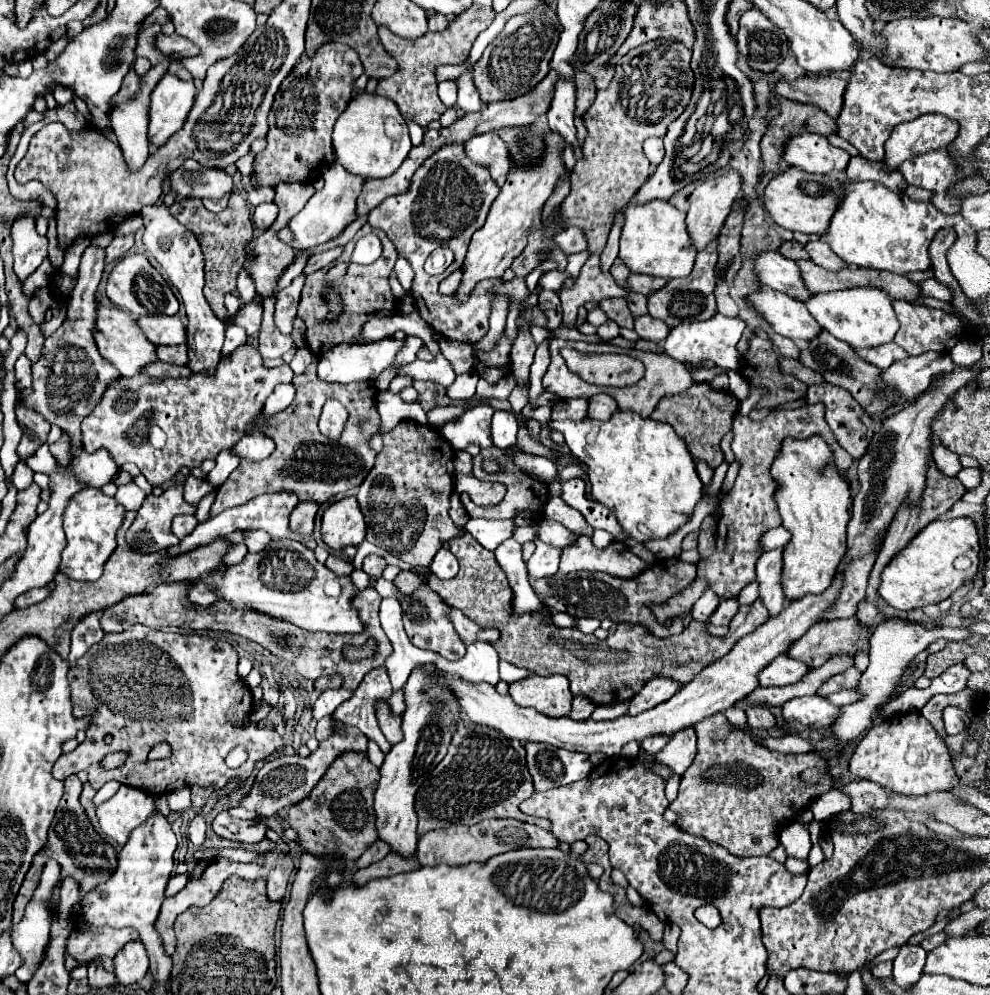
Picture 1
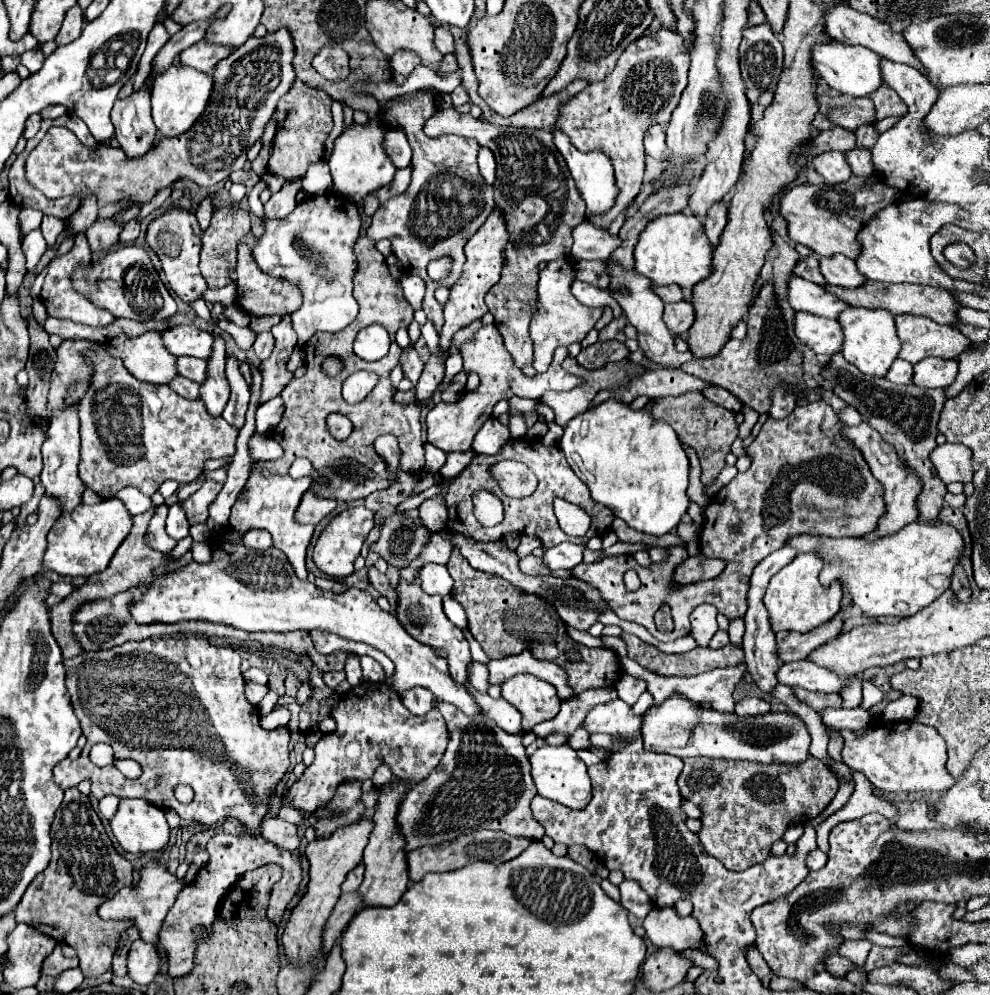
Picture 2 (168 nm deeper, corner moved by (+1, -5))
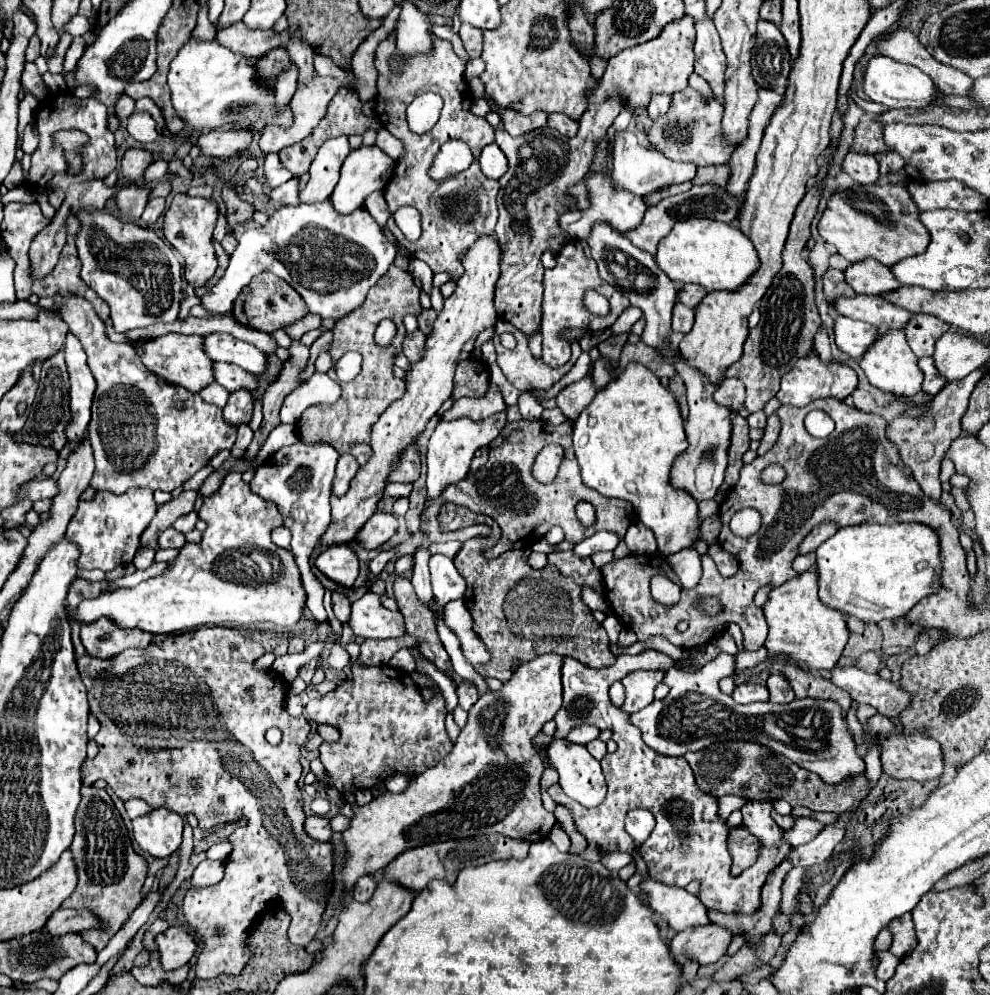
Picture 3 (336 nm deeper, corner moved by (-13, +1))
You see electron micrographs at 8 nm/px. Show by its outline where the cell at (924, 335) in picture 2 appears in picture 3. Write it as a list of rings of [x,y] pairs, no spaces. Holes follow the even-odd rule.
[[[916,314],[906,326],[906,340],[910,350],[922,358],[922,356],[932,356],[934,354],[934,342],[948,332],[950,326],[934,316],[926,314]]]

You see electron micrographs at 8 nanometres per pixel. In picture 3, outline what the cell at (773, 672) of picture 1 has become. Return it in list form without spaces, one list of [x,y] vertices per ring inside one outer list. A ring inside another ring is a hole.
[[[856,666],[832,668],[832,684],[846,690],[854,702],[868,704],[886,718],[900,716],[912,702],[912,696],[898,684]]]

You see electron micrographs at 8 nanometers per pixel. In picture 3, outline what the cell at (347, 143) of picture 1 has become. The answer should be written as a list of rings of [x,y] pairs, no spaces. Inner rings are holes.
[[[362,146],[358,150],[354,150],[350,154],[350,158],[344,160],[340,182],[336,184],[336,188],[330,196],[330,202],[332,202],[334,210],[338,210],[338,214],[352,214],[356,208],[360,208],[364,204],[364,200],[370,192],[382,190],[388,184],[388,180],[392,176],[392,170],[394,170],[394,160],[390,156],[386,156],[380,148]]]

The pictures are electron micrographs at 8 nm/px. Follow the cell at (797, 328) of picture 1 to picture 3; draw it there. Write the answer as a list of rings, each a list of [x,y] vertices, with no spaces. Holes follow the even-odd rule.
[[[836,314],[834,320],[836,320],[836,326],[834,326],[836,344],[844,354],[852,358],[860,358],[876,342],[880,334],[874,326],[840,316],[840,314]]]

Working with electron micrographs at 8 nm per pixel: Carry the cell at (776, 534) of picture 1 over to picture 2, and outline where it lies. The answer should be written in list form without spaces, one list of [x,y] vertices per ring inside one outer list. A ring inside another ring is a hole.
[[[912,522],[904,526],[900,532],[880,538],[878,542],[866,542],[862,538],[816,538],[810,534],[790,536],[786,540],[786,546],[796,550],[818,550],[822,558],[826,560],[826,566],[820,574],[820,582],[828,586],[834,578],[838,578],[844,584],[844,590],[848,592],[854,606],[858,606],[866,616],[882,618],[882,616],[912,616],[918,610],[932,604],[944,590],[950,588],[952,572],[960,564],[964,554],[964,540],[962,534],[950,526],[950,524],[920,524]]]

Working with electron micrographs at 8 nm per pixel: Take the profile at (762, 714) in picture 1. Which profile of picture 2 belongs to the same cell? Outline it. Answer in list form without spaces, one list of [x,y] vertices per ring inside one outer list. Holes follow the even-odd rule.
[[[746,696],[740,702],[736,702],[736,714],[738,716],[760,716],[760,714],[768,714],[770,712],[770,704],[754,698],[754,696]]]

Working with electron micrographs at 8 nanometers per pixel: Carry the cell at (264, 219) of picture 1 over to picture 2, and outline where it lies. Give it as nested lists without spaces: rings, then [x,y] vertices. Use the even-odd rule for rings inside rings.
[[[292,180],[286,182],[282,186],[280,192],[272,194],[272,198],[264,204],[264,216],[268,220],[276,220],[276,218],[286,218],[294,208],[296,208],[296,194],[302,188],[300,180]]]

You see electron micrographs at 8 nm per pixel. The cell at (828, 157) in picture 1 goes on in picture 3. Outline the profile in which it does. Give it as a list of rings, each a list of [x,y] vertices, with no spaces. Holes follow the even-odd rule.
[[[850,152],[844,160],[844,172],[850,174],[862,186],[876,184],[880,180],[878,160],[874,156],[866,156],[866,154]]]

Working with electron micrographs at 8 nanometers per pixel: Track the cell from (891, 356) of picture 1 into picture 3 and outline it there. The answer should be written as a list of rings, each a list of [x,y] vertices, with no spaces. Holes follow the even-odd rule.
[[[920,358],[920,360],[918,360],[918,366],[920,366],[920,370],[924,372],[922,390],[924,390],[930,398],[934,398],[934,396],[948,384],[948,380],[942,378],[942,374],[940,374],[938,368],[934,366],[934,360],[932,360],[932,358]]]

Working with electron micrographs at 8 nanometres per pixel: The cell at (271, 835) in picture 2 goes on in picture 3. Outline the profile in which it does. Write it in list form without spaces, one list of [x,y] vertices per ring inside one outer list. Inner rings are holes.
[[[308,816],[306,818],[306,832],[318,842],[328,842],[334,834],[330,828],[328,816]]]

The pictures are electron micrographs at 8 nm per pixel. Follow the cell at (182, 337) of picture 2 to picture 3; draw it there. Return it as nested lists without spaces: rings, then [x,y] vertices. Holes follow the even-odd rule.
[[[210,334],[204,338],[204,346],[206,354],[210,354],[214,362],[236,364],[250,372],[252,376],[262,376],[266,370],[268,354],[264,354],[262,350],[248,342],[236,340],[230,334]]]

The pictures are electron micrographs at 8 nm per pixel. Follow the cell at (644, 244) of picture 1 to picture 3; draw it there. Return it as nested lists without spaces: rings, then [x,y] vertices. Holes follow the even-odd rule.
[[[690,218],[678,222],[672,232],[662,238],[656,252],[656,264],[668,278],[672,278],[672,282],[698,284],[708,292],[734,292],[740,290],[740,286],[744,286],[746,280],[758,270],[760,258],[750,238],[736,226],[708,218]]]

